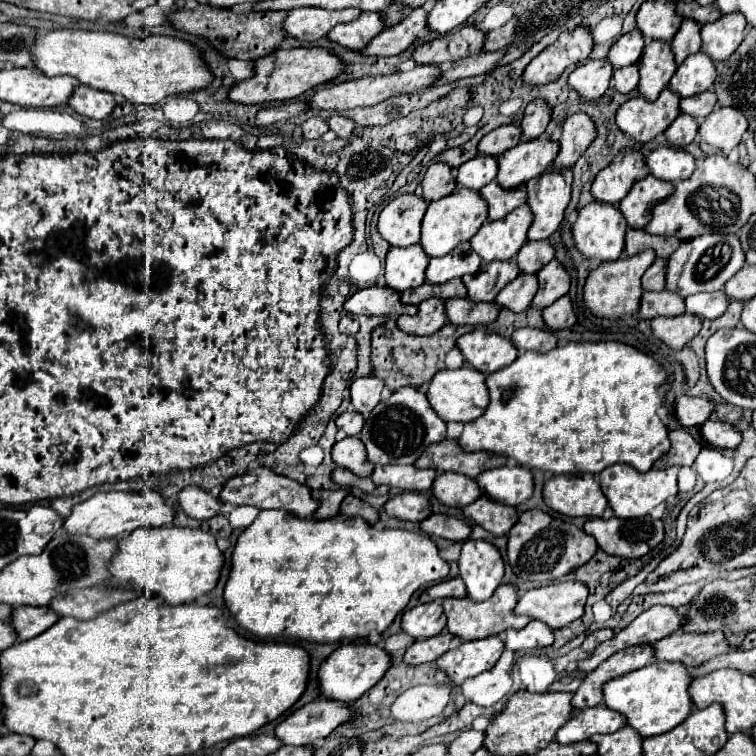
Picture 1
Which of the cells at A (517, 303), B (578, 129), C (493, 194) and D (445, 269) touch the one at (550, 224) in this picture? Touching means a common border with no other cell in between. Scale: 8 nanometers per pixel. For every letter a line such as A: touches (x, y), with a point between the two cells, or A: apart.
A: apart
B: touches (561, 168)
C: touches (527, 193)
D: apart

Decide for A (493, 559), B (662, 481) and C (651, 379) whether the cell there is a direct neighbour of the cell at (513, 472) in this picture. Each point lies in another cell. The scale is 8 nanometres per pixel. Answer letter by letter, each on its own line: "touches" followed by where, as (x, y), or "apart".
A: apart
B: apart
C: touches (521, 465)

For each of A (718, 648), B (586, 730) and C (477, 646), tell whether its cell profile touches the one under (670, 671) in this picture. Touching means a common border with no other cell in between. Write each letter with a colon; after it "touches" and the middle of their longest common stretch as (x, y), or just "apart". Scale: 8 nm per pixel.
A: touches (673, 661)
B: touches (619, 713)
C: apart

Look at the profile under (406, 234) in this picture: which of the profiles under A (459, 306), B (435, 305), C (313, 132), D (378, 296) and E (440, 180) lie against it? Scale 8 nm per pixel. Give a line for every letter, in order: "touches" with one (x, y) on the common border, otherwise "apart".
A: apart
B: apart
C: apart
D: apart
E: touches (423, 197)

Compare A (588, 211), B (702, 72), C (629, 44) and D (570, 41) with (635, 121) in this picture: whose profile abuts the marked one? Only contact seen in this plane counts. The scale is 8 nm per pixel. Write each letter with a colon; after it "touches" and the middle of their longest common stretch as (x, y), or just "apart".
A: apart
B: touches (675, 91)
C: apart
D: apart

